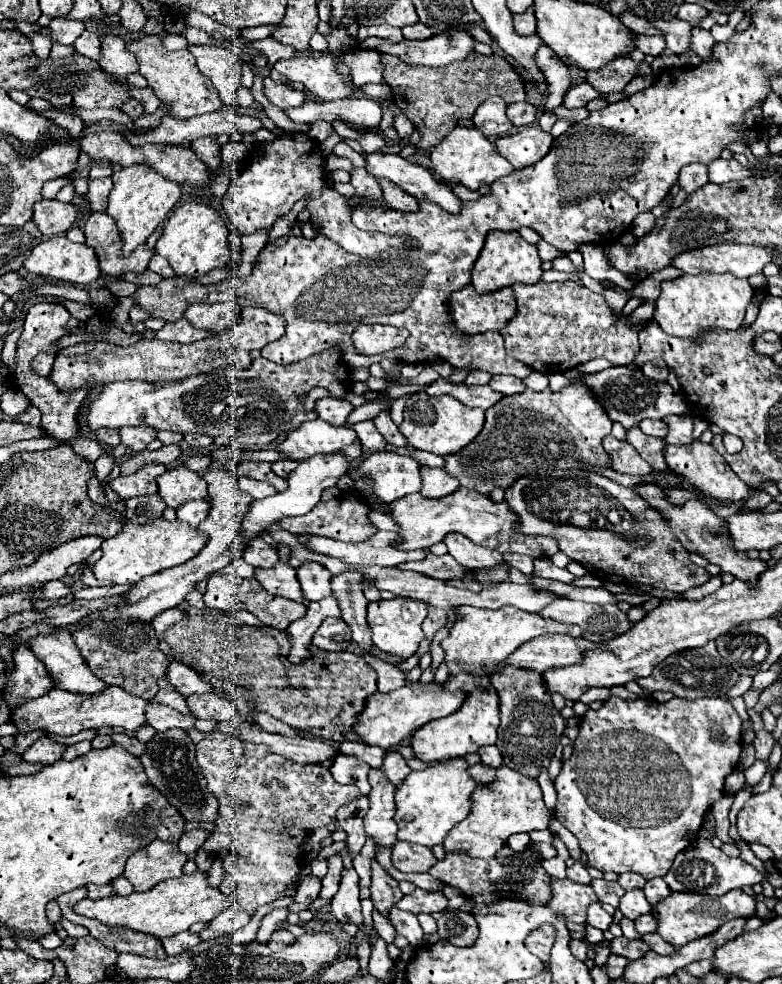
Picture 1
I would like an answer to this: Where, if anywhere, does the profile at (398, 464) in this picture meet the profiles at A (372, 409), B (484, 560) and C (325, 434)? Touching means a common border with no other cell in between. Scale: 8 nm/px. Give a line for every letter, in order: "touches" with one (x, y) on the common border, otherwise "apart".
A: apart
B: apart
C: apart

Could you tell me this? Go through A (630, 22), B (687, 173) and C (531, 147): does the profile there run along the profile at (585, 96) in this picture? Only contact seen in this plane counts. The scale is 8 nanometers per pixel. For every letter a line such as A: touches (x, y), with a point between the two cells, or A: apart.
A: apart
B: apart
C: apart

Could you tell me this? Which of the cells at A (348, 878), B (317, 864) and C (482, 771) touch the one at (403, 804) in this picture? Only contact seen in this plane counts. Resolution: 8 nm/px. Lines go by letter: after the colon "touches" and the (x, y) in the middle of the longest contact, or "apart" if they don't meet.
A: apart
B: apart
C: touches (471, 776)

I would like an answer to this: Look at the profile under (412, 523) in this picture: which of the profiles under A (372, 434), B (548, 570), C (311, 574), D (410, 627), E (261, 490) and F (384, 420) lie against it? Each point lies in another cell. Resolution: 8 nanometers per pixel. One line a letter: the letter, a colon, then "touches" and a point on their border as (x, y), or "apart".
A: apart
B: touches (541, 557)
C: apart
D: apart
E: apart
F: apart

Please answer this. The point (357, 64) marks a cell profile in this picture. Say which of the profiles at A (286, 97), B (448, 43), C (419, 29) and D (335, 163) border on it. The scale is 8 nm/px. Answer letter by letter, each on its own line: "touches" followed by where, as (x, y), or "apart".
A: apart
B: touches (370, 49)
C: apart
D: apart

